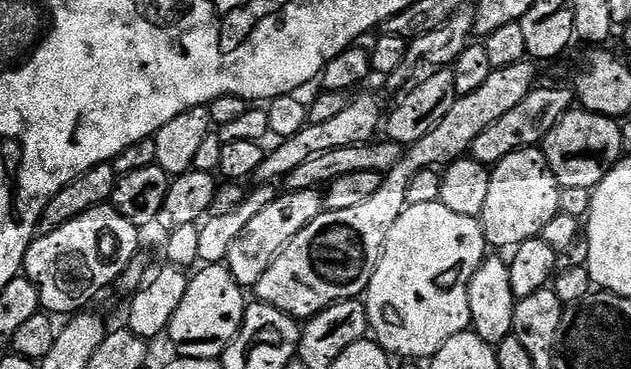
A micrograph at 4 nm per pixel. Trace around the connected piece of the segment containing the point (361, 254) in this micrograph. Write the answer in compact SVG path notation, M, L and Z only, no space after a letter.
M525 61L495 68L490 73L490 78L480 88L474 89L474 93L457 97L450 113L446 113L446 117L442 117L442 121L438 121L438 125L434 125L434 129L430 129L430 133L426 133L422 141L411 144L401 154L398 165L394 165L384 175L378 193L374 193L370 201L362 201L362 205L356 206L355 209L321 211L318 217L314 217L314 221L310 221L310 225L306 225L306 229L302 229L302 233L298 233L298 237L290 241L290 245L286 245L286 249L282 249L282 253L278 253L270 269L266 269L266 273L262 275L262 281L256 283L255 298L266 305L274 305L274 309L286 313L291 319L307 321L325 311L330 305L363 296L370 285L370 277L374 277L374 269L386 245L386 233L390 233L394 221L402 217L404 208L409 204L410 181L414 181L418 173L440 169L455 159L465 158L471 152L474 141L478 141L479 135L486 133L486 129L490 129L490 125L498 121L498 117L510 113L510 109L517 107L537 86L536 71L531 66L535 67L531 62Z

